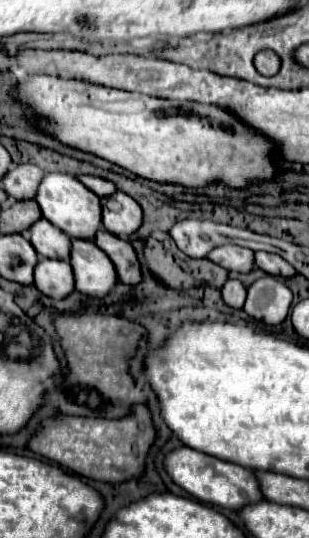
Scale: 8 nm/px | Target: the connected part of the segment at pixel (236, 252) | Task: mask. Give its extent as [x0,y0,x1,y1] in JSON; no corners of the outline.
[208,246,256,274]

